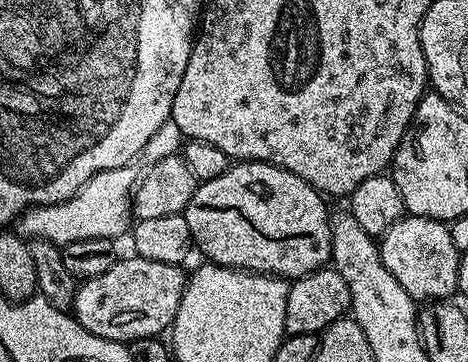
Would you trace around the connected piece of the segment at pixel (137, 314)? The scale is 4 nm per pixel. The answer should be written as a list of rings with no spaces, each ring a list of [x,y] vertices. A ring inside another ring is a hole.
[[[135,253],[130,257],[119,258],[112,269],[100,273],[100,277],[81,280],[72,308],[73,318],[84,325],[88,333],[127,345],[135,339],[161,336],[173,324],[180,297],[186,292],[188,278],[179,264],[146,260]]]

